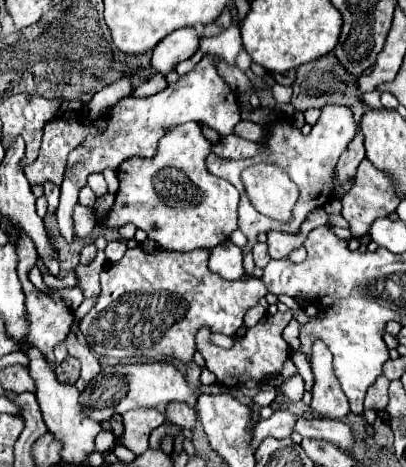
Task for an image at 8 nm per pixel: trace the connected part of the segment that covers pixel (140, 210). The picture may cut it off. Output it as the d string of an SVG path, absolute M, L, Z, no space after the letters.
M197 123L169 127L159 139L155 157L137 157L119 166L120 185L115 203L95 225L101 229L119 229L131 223L137 229L143 229L147 237L161 247L175 251L213 249L227 241L237 229L239 191L207 171L205 157L209 153L211 143L203 137Z

